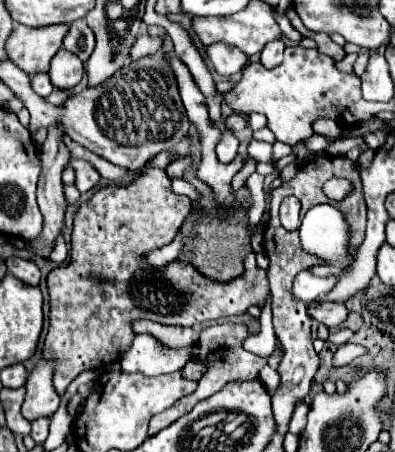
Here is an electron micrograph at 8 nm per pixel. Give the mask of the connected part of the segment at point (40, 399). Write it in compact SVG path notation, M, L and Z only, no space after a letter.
M40 361L28 375L26 399L22 405L22 415L32 421L38 417L50 417L58 405L60 397L52 387L54 361Z

